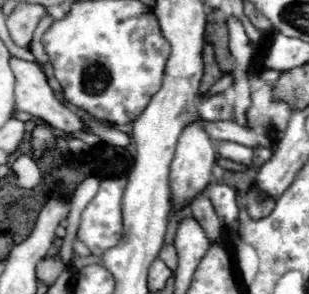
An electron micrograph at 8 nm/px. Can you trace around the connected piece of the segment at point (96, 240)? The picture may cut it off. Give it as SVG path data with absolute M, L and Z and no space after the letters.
M127 178L101 180L97 196L81 214L77 238L91 246L91 254L101 256L117 244L121 232L121 194Z

